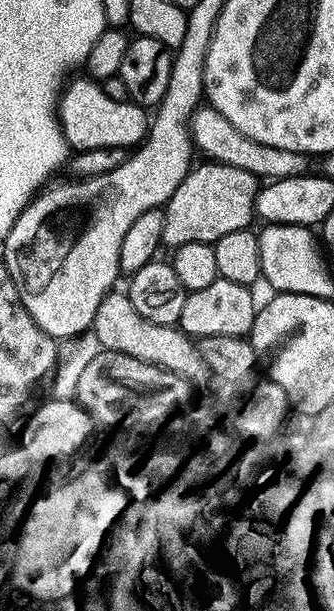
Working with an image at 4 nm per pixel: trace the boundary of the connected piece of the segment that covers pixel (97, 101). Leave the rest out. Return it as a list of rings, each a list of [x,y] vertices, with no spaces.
[[[82,76],[68,83],[59,95],[59,117],[65,141],[74,151],[136,147],[144,142],[150,119],[137,103],[111,100],[101,84],[88,76]]]

